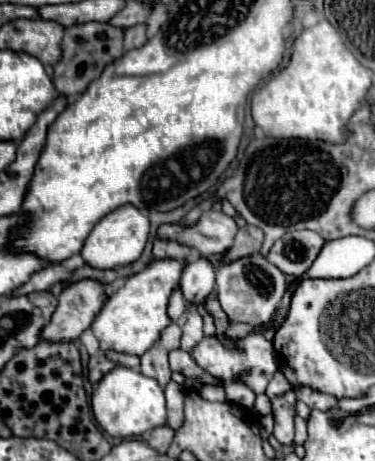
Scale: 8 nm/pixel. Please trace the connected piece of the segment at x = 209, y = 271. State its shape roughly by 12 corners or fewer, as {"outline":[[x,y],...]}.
{"outline":[[206,258],[188,264],[180,290],[202,306],[214,292],[214,266]]}

